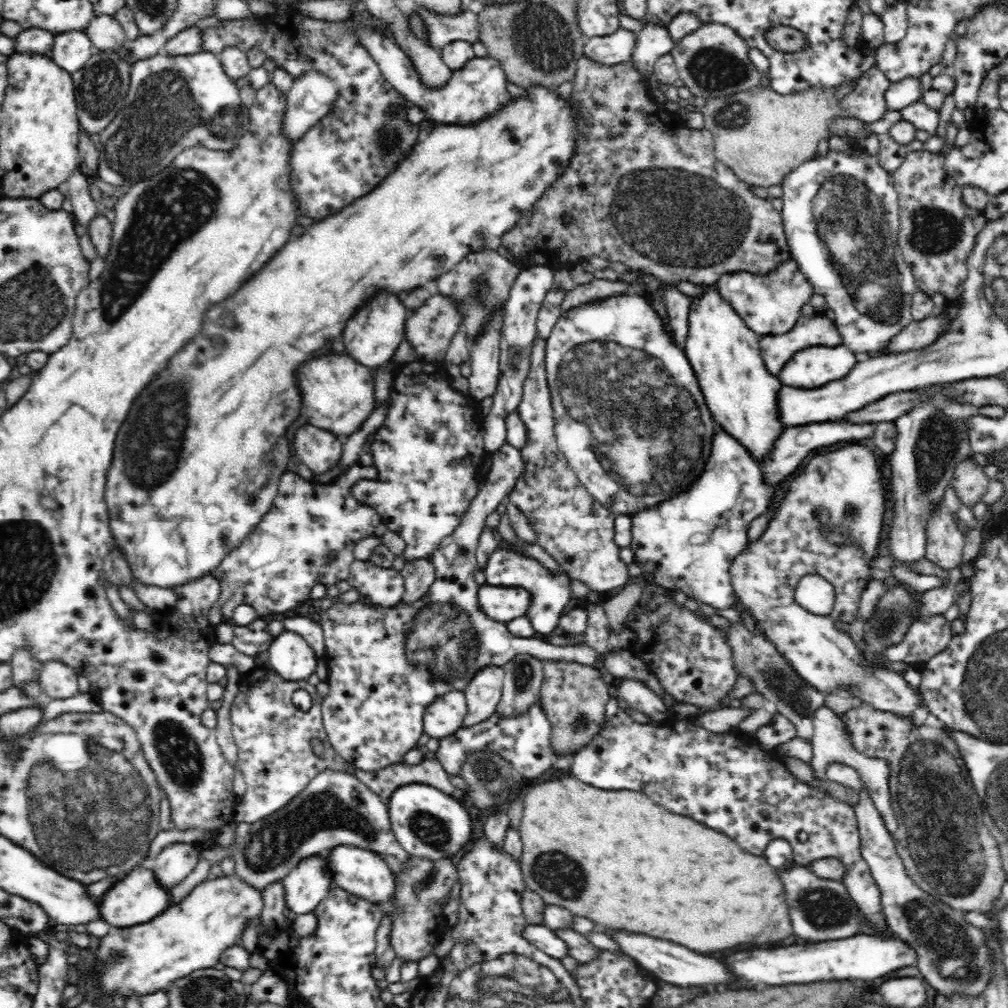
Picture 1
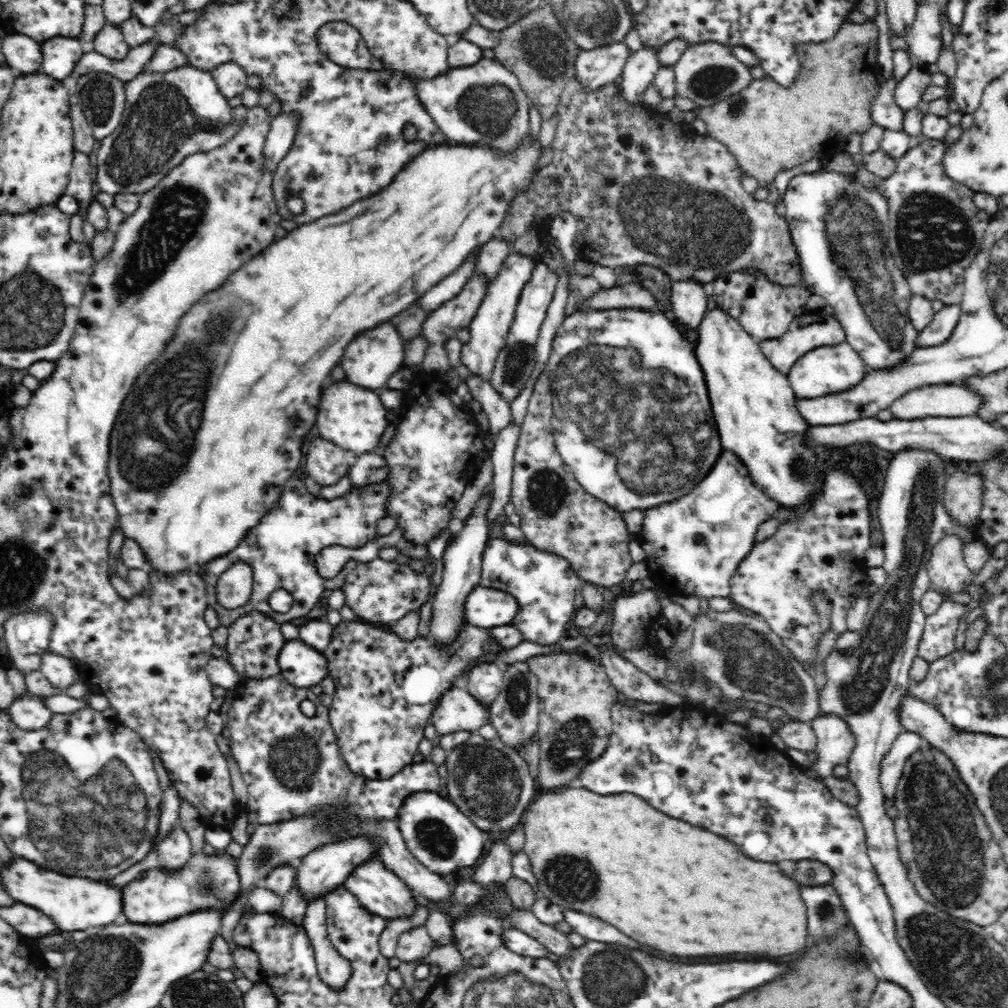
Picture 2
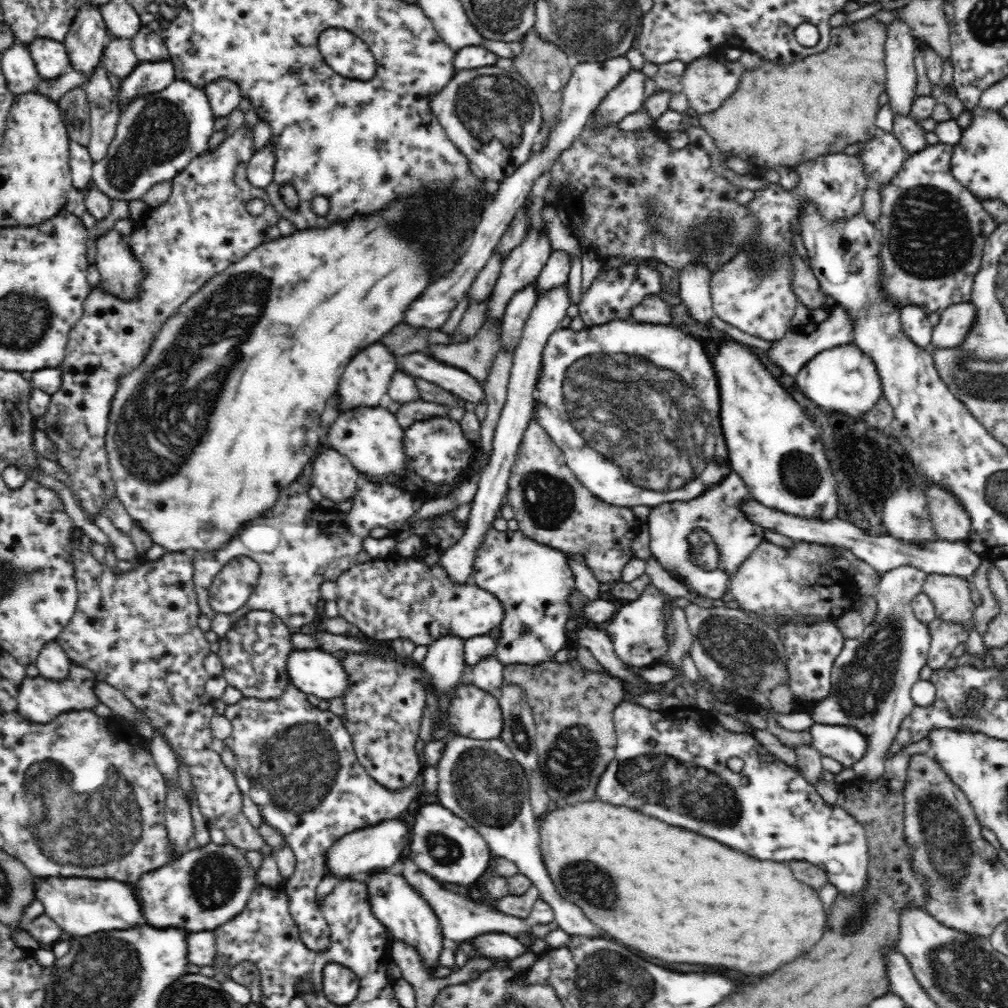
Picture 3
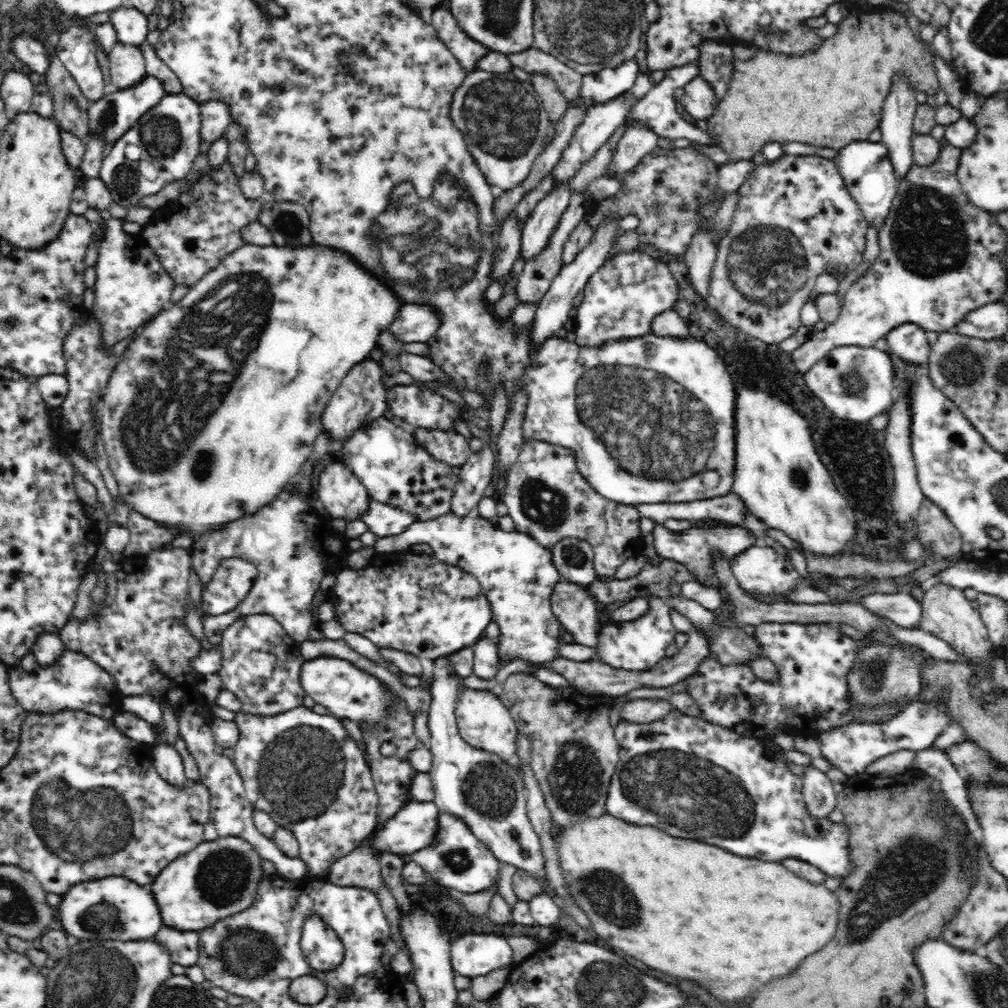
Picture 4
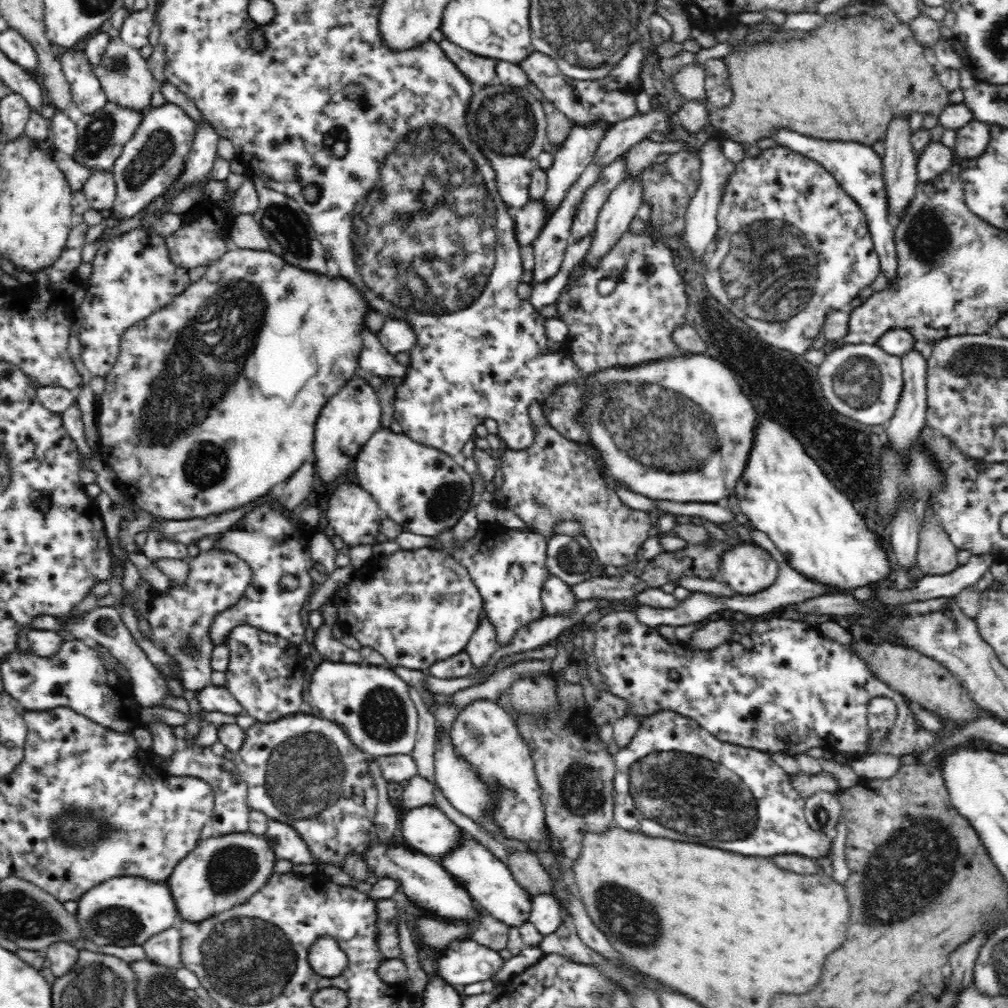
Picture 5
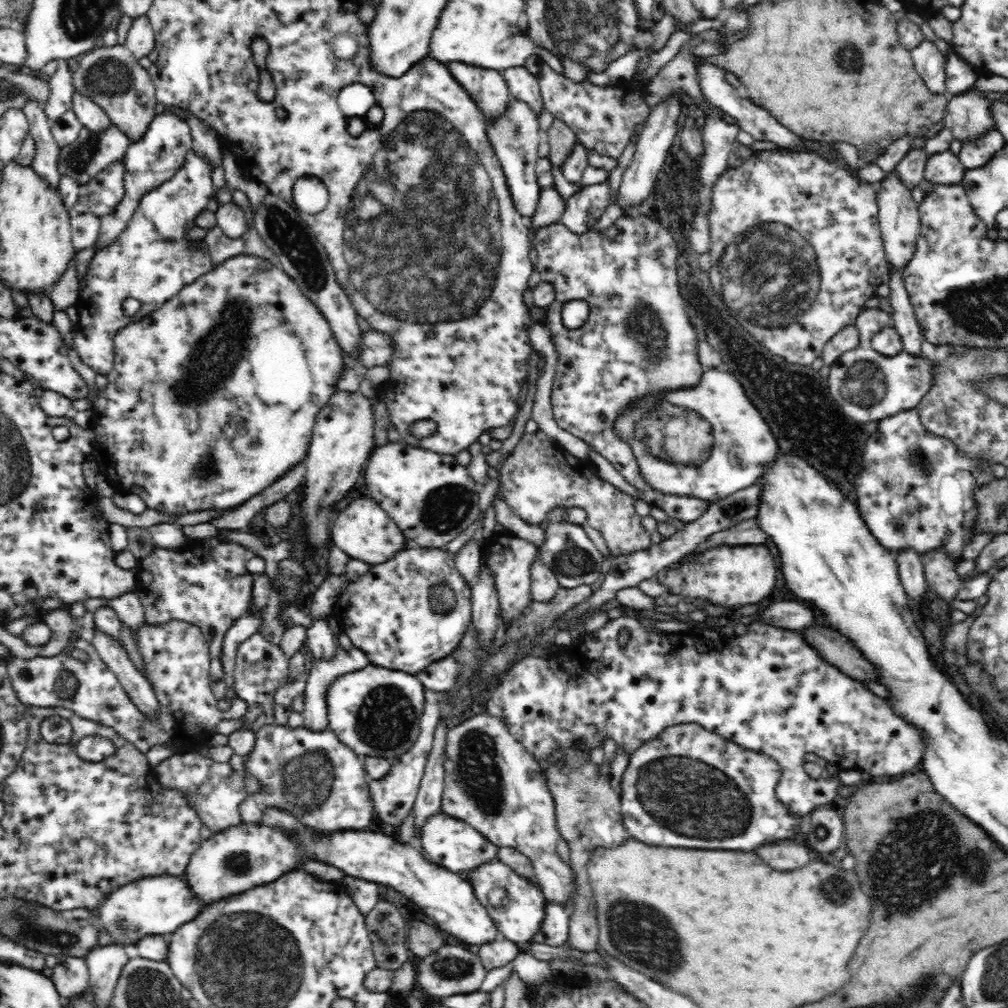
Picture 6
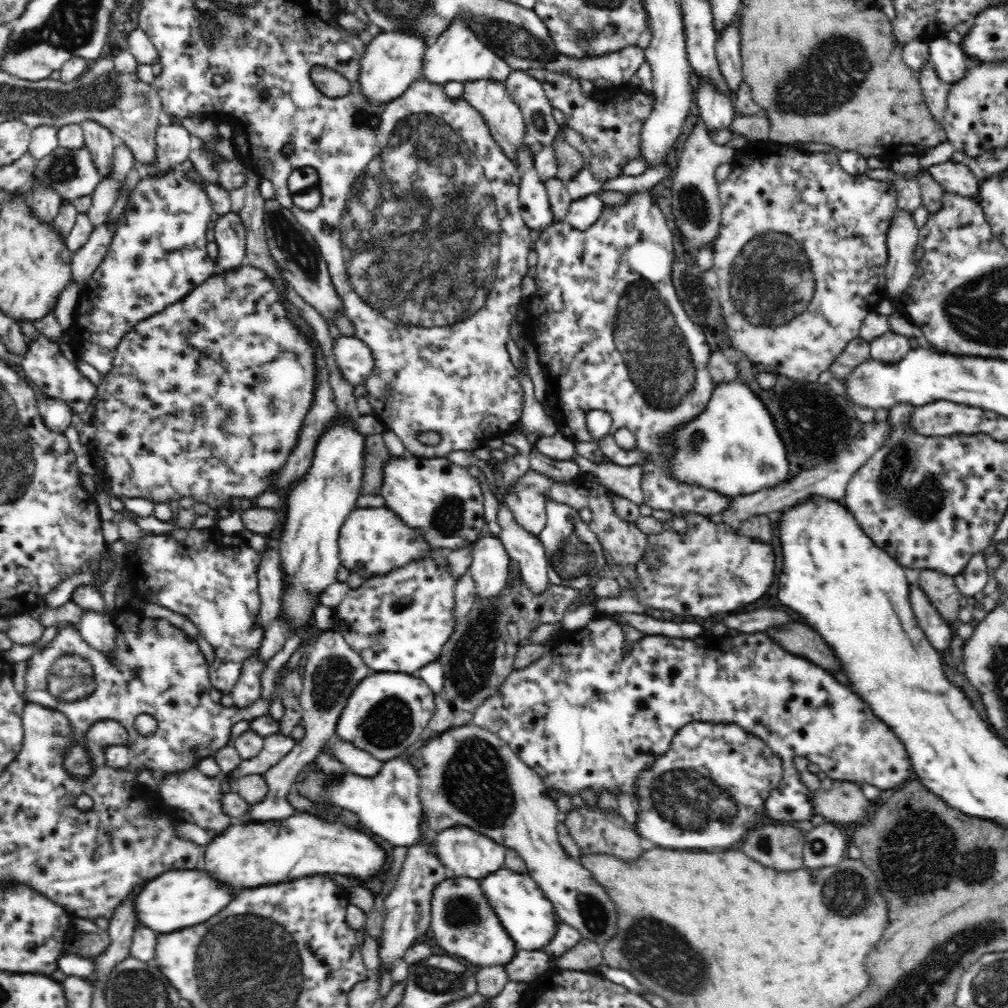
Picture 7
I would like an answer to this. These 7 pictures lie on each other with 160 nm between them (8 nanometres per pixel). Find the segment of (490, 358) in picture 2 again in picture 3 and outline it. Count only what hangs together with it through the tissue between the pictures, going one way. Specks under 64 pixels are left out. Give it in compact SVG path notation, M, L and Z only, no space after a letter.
M528 229L524 235L523 241L516 246L506 258L502 260L502 268L500 268L500 278L490 294L490 304L488 304L487 320L493 320L493 322L500 322L503 320L505 314L505 308L508 304L509 298L518 292L521 288L524 288L527 284L537 280L537 276L546 264L548 257L553 251L552 245L550 245L550 238L548 237L548 231Z

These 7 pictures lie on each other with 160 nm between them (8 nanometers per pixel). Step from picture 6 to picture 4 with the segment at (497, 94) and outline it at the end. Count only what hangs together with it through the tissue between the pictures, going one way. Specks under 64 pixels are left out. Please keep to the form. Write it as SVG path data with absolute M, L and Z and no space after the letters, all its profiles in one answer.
M442 4L428 13L431 25L436 29L438 38L457 58L465 71L476 70L478 60L490 51L477 40L470 38L457 23L457 18L451 13L448 4Z

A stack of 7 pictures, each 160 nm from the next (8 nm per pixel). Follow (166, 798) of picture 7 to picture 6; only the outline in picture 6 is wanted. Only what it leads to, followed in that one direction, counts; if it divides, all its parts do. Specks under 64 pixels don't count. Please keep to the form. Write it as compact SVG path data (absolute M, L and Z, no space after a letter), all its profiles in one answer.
M186 752L186 754L174 754L163 760L154 767L155 775L160 786L171 788L172 790L188 791L191 794L191 806L197 808L200 814L202 825L206 826L214 833L222 833L224 830L231 829L243 823L241 806L249 798L247 786L239 772L236 772L230 763L220 763L214 761L211 757L202 757L198 752Z

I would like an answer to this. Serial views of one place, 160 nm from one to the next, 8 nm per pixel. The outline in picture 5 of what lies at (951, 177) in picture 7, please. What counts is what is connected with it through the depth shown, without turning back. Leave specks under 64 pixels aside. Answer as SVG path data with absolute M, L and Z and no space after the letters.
M930 141L916 159L917 179L919 182L927 182L940 176L941 172L952 163L952 149L941 141Z

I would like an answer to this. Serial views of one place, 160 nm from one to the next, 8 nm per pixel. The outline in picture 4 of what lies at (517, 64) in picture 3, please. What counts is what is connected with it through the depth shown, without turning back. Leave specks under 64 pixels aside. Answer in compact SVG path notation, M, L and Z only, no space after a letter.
M534 71L530 73L530 83L535 88L537 96L547 110L547 116L551 123L558 123L566 114L568 101L563 97L562 91L556 86L555 79L547 73Z

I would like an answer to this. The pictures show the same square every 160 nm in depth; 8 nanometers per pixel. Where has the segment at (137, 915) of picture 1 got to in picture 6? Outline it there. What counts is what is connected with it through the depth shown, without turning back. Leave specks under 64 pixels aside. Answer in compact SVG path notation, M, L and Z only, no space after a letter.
M242 823L224 830L222 833L214 833L211 838L203 841L189 859L184 877L188 880L188 886L192 886L196 898L200 900L199 904L208 906L208 904L222 901L229 896L274 882L276 878L280 878L286 872L297 871L298 865L303 865L306 860L322 862L344 871L345 875L375 882L379 885L388 884L389 888L396 888L396 892L402 892L401 896L406 896L406 899L420 908L424 919L430 921L452 942L459 942L472 949L477 949L482 944L496 941L500 936L497 927L493 924L492 917L478 900L472 890L472 885L468 880L465 880L463 874L456 874L454 871L448 871L446 867L437 866L427 859L422 850L412 848L412 845L408 843L392 840L388 831L380 830L377 827L360 832L339 833L324 839L324 835L318 837L304 827L298 834L286 834L282 830L263 824Z

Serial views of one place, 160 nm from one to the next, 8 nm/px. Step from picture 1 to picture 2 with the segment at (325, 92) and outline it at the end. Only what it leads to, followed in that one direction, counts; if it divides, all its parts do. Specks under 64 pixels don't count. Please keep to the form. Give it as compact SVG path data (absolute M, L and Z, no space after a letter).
M293 112L292 115L281 113L272 120L272 126L267 134L263 150L266 155L266 165L275 171L278 163L286 156L294 142L297 133L297 124L300 124L300 115Z

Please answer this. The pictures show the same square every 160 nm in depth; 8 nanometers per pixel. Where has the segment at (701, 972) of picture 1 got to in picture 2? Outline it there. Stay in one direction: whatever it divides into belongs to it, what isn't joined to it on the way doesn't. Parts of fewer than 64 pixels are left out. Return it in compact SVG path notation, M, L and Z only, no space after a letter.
M563 909L563 914L563 920L566 921L570 927L574 927L572 931L582 935L586 940L612 944L618 943L628 949L644 951L640 950L640 944L638 944L636 940L632 940L632 938L628 938L626 934L618 932L614 926L610 926L610 924L606 924L606 922L600 922L598 918L592 918L592 916L588 916L588 914L580 914L580 912L572 909Z

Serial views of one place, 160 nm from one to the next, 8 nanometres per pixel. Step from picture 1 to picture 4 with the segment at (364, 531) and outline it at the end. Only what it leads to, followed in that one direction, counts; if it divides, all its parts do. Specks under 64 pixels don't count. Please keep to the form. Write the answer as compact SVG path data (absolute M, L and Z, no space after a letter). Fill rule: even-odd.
M282 492L274 502L270 502L268 506L263 506L254 514L239 518L238 521L224 525L215 532L202 534L193 541L190 553L191 568L193 572L196 572L197 580L200 581L202 589L210 582L218 570L220 562L224 559L234 557L247 559L248 562L255 563L259 569L251 593L234 610L231 610L230 613L206 615L202 618L206 640L218 647L221 644L224 629L240 620L241 617L250 614L269 614L284 627L290 638L300 643L308 640L308 630L312 628L314 623L312 602L314 602L317 591L321 588L320 580L327 574L336 574L344 568L351 551L347 548L346 538L342 538L330 530L330 516L322 517L298 494ZM369 498L367 507L359 515L370 531L379 537L394 536L404 532L415 520L416 515L392 503Z

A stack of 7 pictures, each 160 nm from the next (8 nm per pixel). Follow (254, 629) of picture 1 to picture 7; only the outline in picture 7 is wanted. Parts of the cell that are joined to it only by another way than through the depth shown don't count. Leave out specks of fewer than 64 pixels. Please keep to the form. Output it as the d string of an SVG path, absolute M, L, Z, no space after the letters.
M254 652L252 656L248 656L242 662L240 678L238 678L238 682L236 682L236 686L234 686L231 692L234 705L250 706L260 698L261 674L267 662L268 660L262 662L261 658L257 656L257 652Z

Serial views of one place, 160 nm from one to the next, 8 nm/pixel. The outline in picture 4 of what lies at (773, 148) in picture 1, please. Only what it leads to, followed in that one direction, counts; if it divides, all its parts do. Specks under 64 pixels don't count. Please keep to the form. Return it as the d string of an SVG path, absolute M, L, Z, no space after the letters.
M845 2L848 15L838 23L838 34L825 39L822 46L816 51L811 53L800 55L798 57L774 57L771 55L765 55L760 51L757 56L748 60L734 59L733 75L729 84L728 92L725 97L719 99L718 106L716 107L715 114L706 119L707 130L706 132L716 140L717 144L728 156L732 162L749 162L754 154L762 151L762 147L767 142L779 142L781 146L785 146L788 142L803 142L804 144L811 144L818 148L835 148L840 150L846 145L850 145L852 141L868 141L870 132L879 128L881 122L881 112L883 110L884 99L888 96L888 90L892 86L892 76L894 74L900 74L900 72L906 72L905 76L909 76L909 82L913 85L916 91L924 91L927 95L932 96L940 92L940 83L938 82L937 72L934 67L933 57L929 55L924 43L918 34L914 34L912 28L908 25L904 15L902 13L889 10L887 8L870 8L864 9L857 2Z

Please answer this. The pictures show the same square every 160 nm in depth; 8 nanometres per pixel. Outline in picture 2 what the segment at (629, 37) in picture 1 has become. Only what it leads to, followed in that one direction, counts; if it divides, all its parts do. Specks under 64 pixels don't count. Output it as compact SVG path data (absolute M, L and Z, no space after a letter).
M624 42L581 50L575 62L575 78L588 89L616 82L631 52Z

